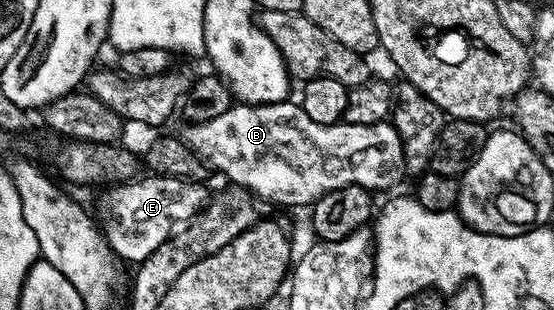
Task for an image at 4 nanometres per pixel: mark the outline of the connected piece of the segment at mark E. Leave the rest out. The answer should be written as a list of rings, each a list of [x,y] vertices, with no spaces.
[[[144,175],[126,183],[116,184],[115,190],[100,207],[99,213],[107,224],[105,240],[112,252],[128,257],[132,263],[144,261],[161,243],[178,233],[184,225],[195,220],[196,213],[202,210],[209,200],[209,192],[194,180],[177,177]]]

